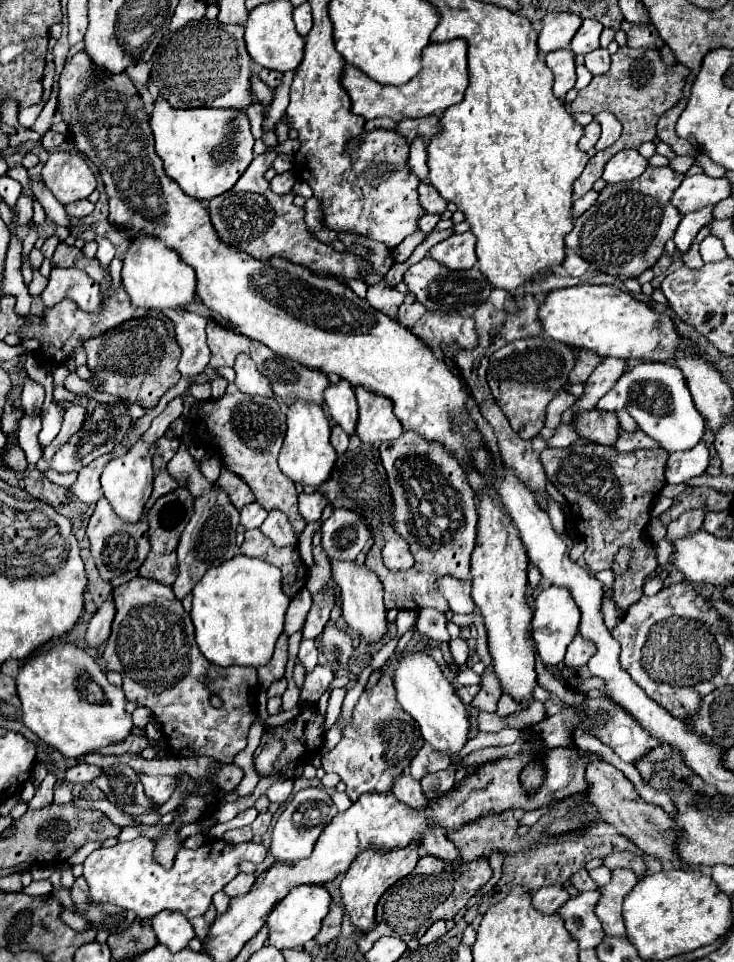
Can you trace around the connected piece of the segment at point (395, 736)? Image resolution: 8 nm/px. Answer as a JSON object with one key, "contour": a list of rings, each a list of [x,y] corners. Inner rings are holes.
{"contour":[[[382,673],[378,683],[360,695],[352,719],[344,723],[342,741],[322,755],[322,769],[338,773],[346,783],[346,795],[356,801],[368,791],[388,793],[392,789],[392,779],[410,765],[422,745],[424,737],[420,735],[418,723],[398,705],[392,677]]]}

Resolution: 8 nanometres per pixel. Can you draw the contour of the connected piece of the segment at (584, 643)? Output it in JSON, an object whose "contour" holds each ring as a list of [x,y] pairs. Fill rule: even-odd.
{"contour":[[[576,633],[572,643],[568,645],[564,665],[578,671],[580,667],[584,667],[588,663],[588,659],[592,657],[592,651],[596,651],[596,647],[592,647],[592,643],[588,643],[588,639],[584,639],[580,633]]]}

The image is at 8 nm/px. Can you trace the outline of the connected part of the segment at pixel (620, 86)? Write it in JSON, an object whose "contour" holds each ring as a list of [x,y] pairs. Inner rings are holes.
{"contour":[[[624,45],[612,55],[610,71],[606,75],[592,77],[592,81],[582,91],[578,91],[576,101],[570,103],[574,113],[596,115],[600,111],[610,111],[618,117],[624,131],[622,131],[620,139],[610,149],[598,151],[588,161],[582,175],[574,181],[574,195],[576,197],[582,197],[584,193],[588,193],[592,189],[596,179],[602,177],[602,169],[612,155],[616,155],[622,149],[638,149],[640,143],[652,141],[656,137],[656,123],[658,123],[660,115],[664,111],[672,109],[684,97],[682,89],[686,85],[688,75],[690,75],[690,69],[684,67],[682,63],[666,65],[660,57],[660,49],[652,49],[652,47],[632,49],[632,47]]]}

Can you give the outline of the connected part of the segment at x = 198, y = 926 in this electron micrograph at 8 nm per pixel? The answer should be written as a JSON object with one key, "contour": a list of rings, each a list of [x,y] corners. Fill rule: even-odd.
{"contour":[[[212,905],[212,907],[210,907],[206,913],[204,913],[204,915],[196,917],[196,919],[190,919],[190,923],[192,923],[192,927],[194,927],[196,935],[200,937],[200,941],[204,941],[204,939],[206,939],[208,929],[210,929],[210,925],[212,925],[214,917],[216,917],[216,907]]]}

